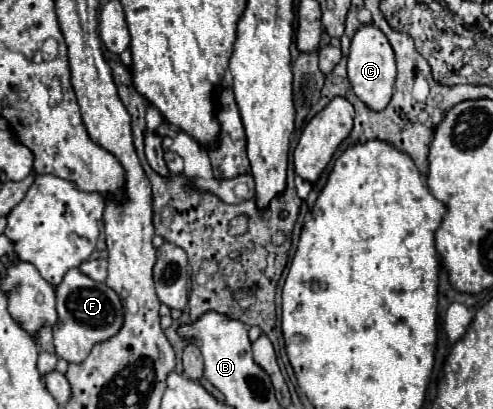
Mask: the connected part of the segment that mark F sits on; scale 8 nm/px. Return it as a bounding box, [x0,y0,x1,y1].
[53,269,123,363]

